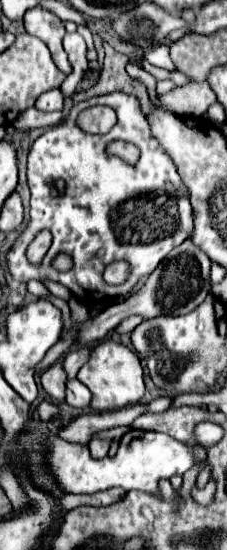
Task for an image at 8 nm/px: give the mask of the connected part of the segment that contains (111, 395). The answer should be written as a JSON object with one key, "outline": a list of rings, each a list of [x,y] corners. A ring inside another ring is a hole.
{"outline":[[[104,341],[94,347],[90,361],[78,371],[78,379],[92,391],[90,407],[94,411],[112,411],[136,405],[144,395],[144,371],[134,351],[116,341]]]}

